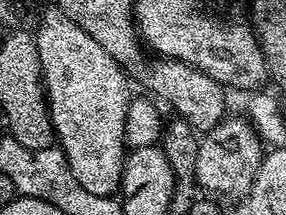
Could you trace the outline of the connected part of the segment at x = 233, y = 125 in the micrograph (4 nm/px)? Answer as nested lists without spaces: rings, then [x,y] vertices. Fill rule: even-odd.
[[[225,115],[213,129],[199,138],[199,143],[198,163],[196,164],[197,186],[203,192],[204,189],[208,192],[205,194],[215,195],[217,198],[247,198],[266,152],[266,145],[261,141],[247,116]],[[212,193],[217,193],[217,195]]]

